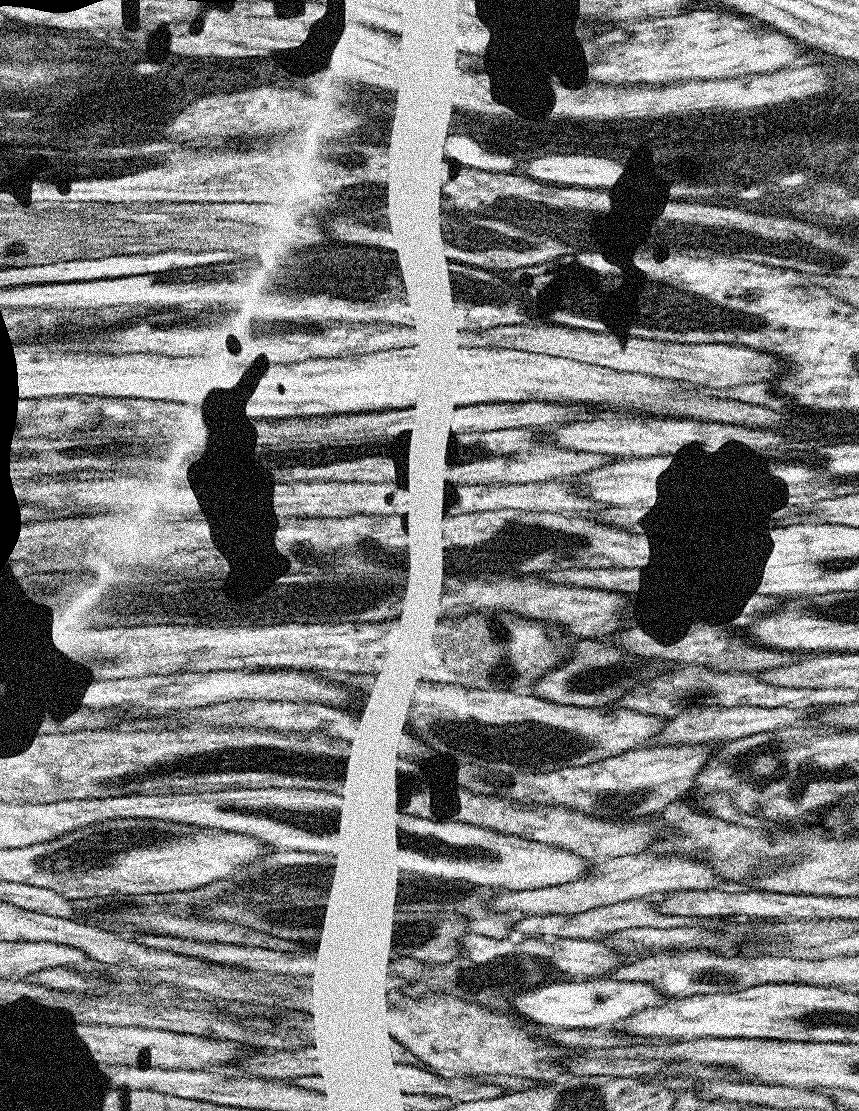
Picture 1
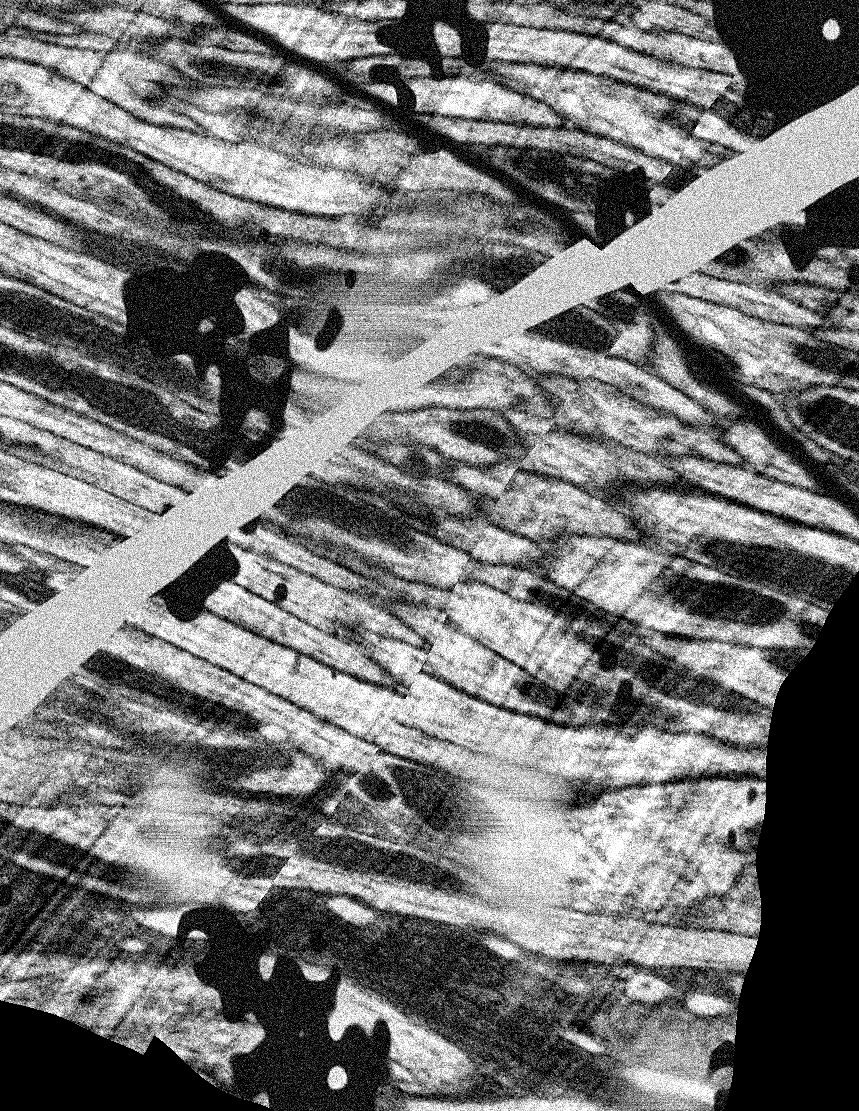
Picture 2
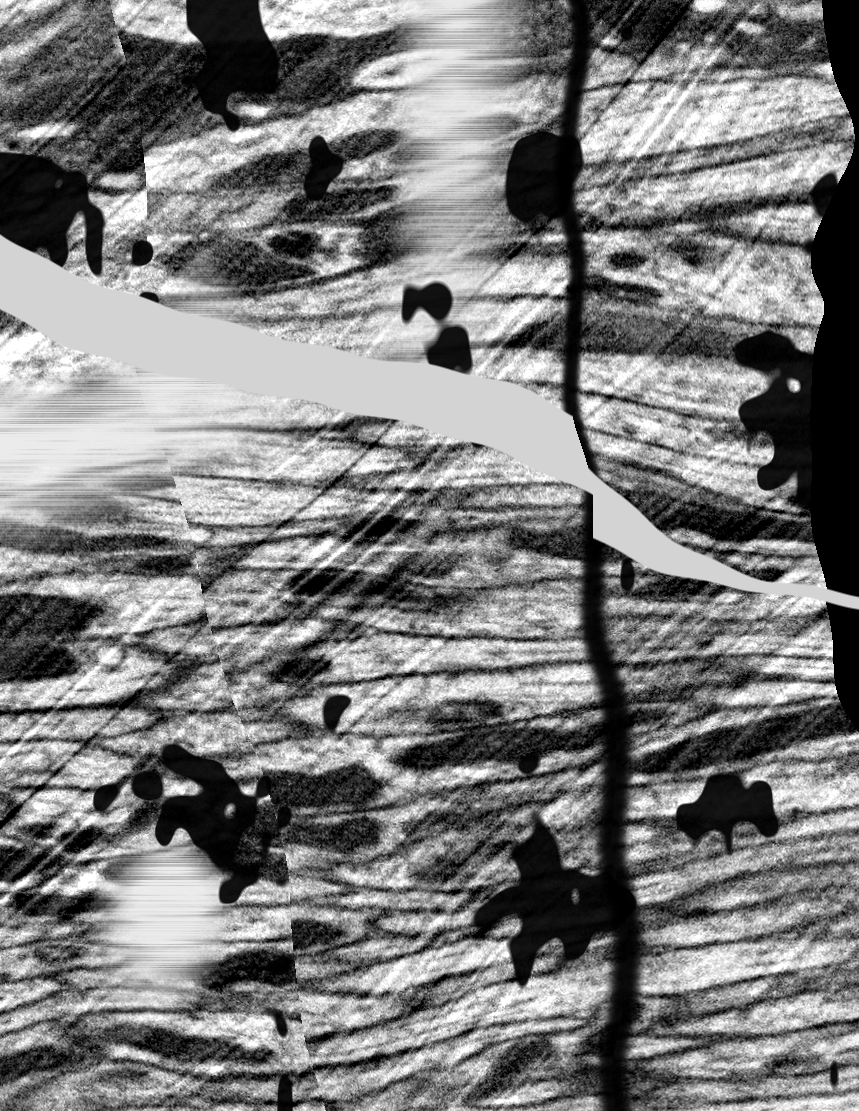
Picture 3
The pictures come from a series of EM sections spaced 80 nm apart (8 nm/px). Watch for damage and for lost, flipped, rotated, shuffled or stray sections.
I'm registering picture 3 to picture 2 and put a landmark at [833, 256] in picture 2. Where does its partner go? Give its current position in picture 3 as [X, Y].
[65, 995]

